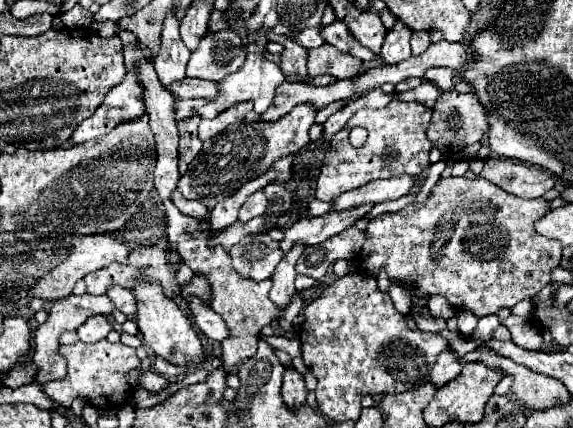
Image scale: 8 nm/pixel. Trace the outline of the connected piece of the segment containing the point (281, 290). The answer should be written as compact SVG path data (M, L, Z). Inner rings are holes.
M293 244L293 248L285 254L285 258L279 262L279 266L275 268L275 272L271 276L273 286L269 290L269 298L281 308L287 306L291 296L297 292L295 284L293 284L293 280L297 276L295 264L297 264L299 256L303 254L303 250L305 250L305 244Z

